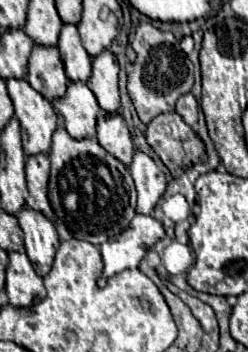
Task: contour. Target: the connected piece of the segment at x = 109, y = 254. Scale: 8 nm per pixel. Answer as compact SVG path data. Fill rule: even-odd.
M136 214L130 226L116 240L108 240L100 246L104 258L104 272L98 284L104 286L110 276L122 270L138 268L146 252L162 238L164 238L162 222L158 222L152 216Z

